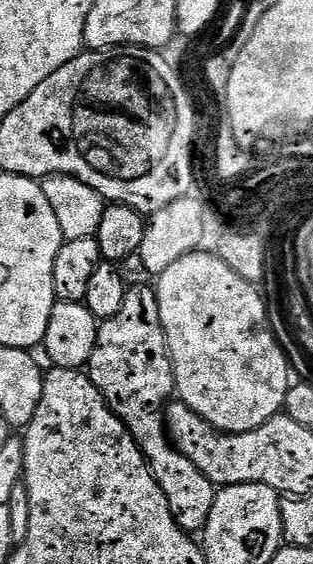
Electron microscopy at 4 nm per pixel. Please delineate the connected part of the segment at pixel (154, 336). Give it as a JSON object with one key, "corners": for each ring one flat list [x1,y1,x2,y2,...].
{"corners":[[154,286,128,287,121,310,100,322,97,345,85,371,147,458,157,485,161,485,161,493,165,493,165,501,169,501,173,521,177,521,182,531,202,532,213,510,217,488,189,457,180,455,172,447,167,435,165,408,176,394,175,374]]}

